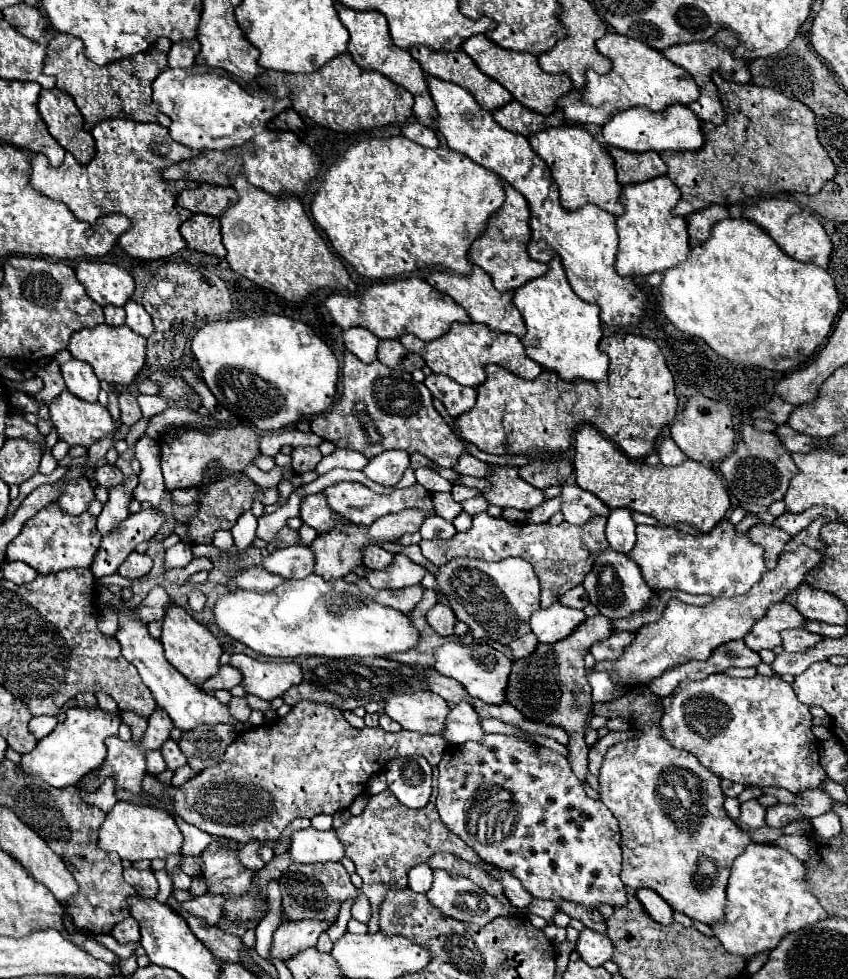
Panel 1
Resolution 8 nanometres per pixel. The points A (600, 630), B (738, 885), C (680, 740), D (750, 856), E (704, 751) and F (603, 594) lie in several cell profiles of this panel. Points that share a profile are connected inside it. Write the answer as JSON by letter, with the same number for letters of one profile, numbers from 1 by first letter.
{"A":1,"B":2,"C":3,"D":2,"E":3,"F":4}

